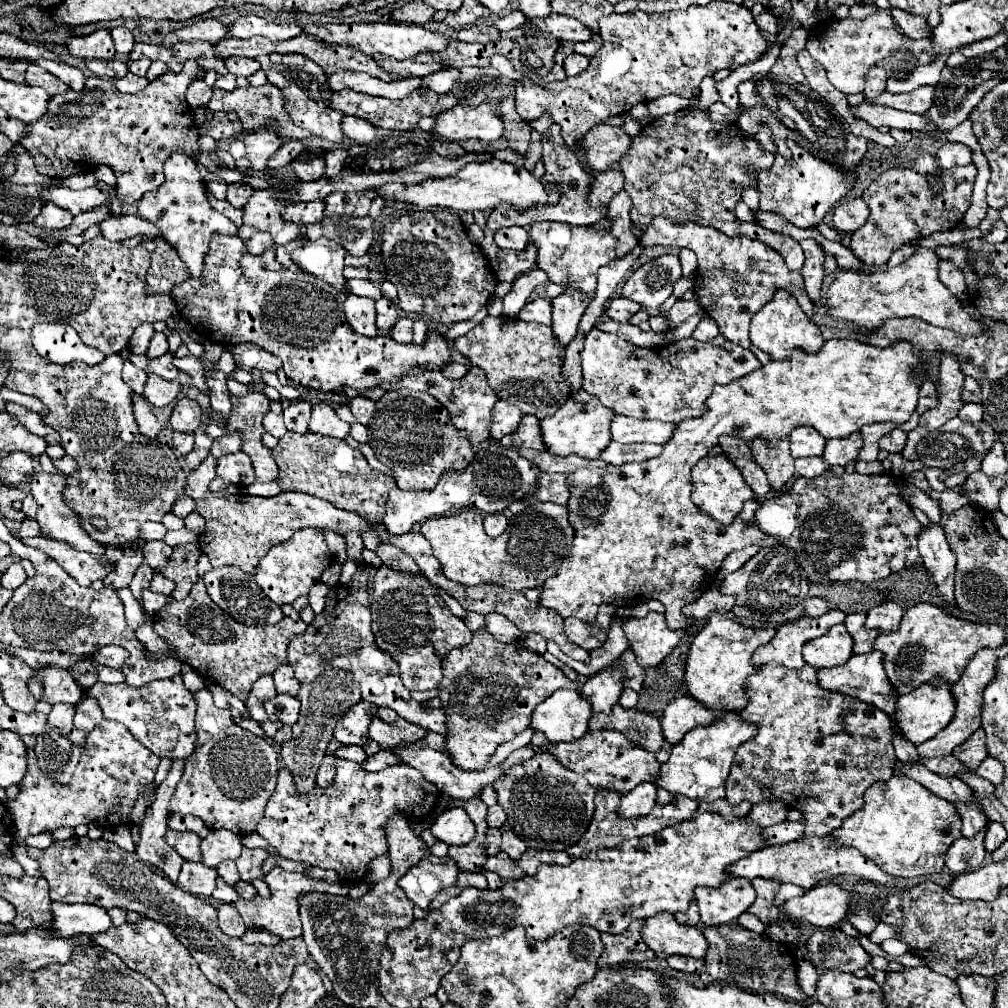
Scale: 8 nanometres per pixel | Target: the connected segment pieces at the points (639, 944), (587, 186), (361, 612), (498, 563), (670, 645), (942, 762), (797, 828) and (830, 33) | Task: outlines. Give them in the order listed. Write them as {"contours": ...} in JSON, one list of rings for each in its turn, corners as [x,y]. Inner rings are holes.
{"contours":[[[[644,920],[640,922],[630,922],[630,926],[622,934],[602,934],[604,942],[604,954],[598,958],[598,966],[614,966],[620,962],[642,962],[642,960],[652,960],[656,954],[648,950],[644,944],[640,930],[642,930]]],[[[552,124],[542,134],[542,148],[544,148],[544,168],[546,174],[540,178],[540,182],[558,182],[560,186],[560,202],[556,206],[532,206],[532,210],[512,210],[512,206],[500,206],[500,210],[492,210],[488,216],[488,226],[492,230],[500,230],[504,226],[530,226],[534,222],[566,222],[570,226],[590,226],[606,218],[606,206],[600,206],[600,210],[588,210],[588,190],[592,190],[592,174],[584,172],[578,164],[578,158],[568,150],[566,142],[562,140],[560,126]]],[[[356,570],[356,574],[352,576],[348,584],[336,584],[330,588],[330,592],[326,594],[326,608],[320,614],[316,614],[314,622],[304,630],[304,634],[298,634],[290,640],[288,662],[296,674],[296,680],[300,682],[300,692],[296,698],[300,700],[302,710],[300,710],[298,722],[292,726],[292,738],[286,740],[280,748],[280,756],[284,760],[286,770],[294,776],[294,786],[300,794],[308,794],[310,790],[316,788],[316,772],[318,772],[322,758],[326,756],[326,746],[332,738],[334,726],[342,718],[342,714],[356,702],[366,700],[376,706],[388,706],[396,710],[402,718],[408,718],[414,724],[420,724],[442,736],[448,734],[444,710],[436,710],[436,708],[424,710],[410,696],[410,690],[402,684],[402,678],[398,674],[398,664],[392,660],[388,652],[378,650],[376,646],[374,634],[370,630],[370,600],[368,600],[368,572],[366,570]]],[[[552,502],[528,504],[522,514],[510,518],[508,530],[498,538],[490,538],[484,532],[482,520],[484,520],[482,514],[472,512],[472,510],[464,510],[454,516],[442,516],[442,518],[432,518],[432,520],[422,522],[420,534],[424,534],[424,538],[430,542],[432,552],[436,554],[436,558],[442,566],[442,574],[448,576],[448,580],[460,582],[464,586],[478,586],[482,582],[492,582],[492,584],[504,586],[506,590],[538,588],[544,584],[546,578],[556,574],[562,558],[568,556],[568,550],[572,546],[572,526],[568,522],[568,508],[566,506],[558,506]]],[[[656,612],[646,618],[630,618],[624,622],[624,632],[642,668],[656,668],[684,638],[684,630],[670,630],[664,614]]],[[[952,754],[944,756],[944,758],[922,758],[920,762],[924,762],[924,766],[928,766],[928,770],[932,770],[934,774],[940,774],[940,776],[956,776],[958,772],[968,772],[968,768],[962,762],[958,762],[958,758],[954,758]]],[[[780,822],[776,826],[764,828],[764,842],[768,842],[768,846],[786,844],[802,838],[802,834],[804,834],[804,822]]],[[[878,8],[872,12],[872,16],[868,16],[864,20],[844,18],[844,20],[830,20],[830,22],[818,26],[818,30],[808,36],[806,50],[810,52],[812,58],[816,58],[824,66],[824,70],[828,72],[828,80],[842,94],[862,92],[866,72],[872,66],[876,66],[878,62],[882,62],[882,58],[888,58],[890,54],[894,54],[898,50],[912,54],[916,64],[920,64],[920,66],[930,64],[934,60],[934,50],[932,50],[930,38],[922,38],[922,40],[908,38],[894,24],[890,12],[878,10]]]]}

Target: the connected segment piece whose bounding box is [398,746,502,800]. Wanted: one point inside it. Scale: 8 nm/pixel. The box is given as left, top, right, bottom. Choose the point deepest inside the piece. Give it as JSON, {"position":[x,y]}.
{"position":[436,767]}

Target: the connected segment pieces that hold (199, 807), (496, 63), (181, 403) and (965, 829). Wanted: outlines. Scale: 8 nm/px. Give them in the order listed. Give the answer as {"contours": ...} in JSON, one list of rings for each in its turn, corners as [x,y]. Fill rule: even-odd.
{"contours":[[[[200,690],[194,698],[198,702],[198,742],[196,750],[186,758],[186,768],[174,790],[168,812],[200,816],[210,830],[226,828],[240,836],[252,834],[276,788],[278,754],[266,738],[258,738],[234,724],[230,710],[216,708],[210,690]]],[[[498,54],[492,56],[490,64],[492,64],[504,78],[508,78],[508,80],[512,80],[512,82],[522,82],[522,72],[518,72],[518,70],[512,66],[512,62],[506,60],[504,56],[498,56]]],[[[180,398],[172,412],[170,424],[176,432],[194,434],[196,428],[200,426],[200,420],[202,420],[202,408],[198,406],[198,402],[190,398]]],[[[956,802],[954,808],[956,808],[956,812],[958,812],[958,816],[964,824],[962,826],[962,836],[966,836],[966,838],[972,838],[978,830],[982,830],[988,824],[984,814],[976,806],[966,806],[962,802]]]]}

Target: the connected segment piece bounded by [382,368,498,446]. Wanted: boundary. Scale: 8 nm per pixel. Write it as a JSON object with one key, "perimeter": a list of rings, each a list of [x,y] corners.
{"perimeter":[[[470,368],[462,380],[444,378],[440,370],[432,370],[432,372],[424,372],[424,374],[404,374],[404,378],[400,378],[400,382],[394,382],[394,384],[384,382],[382,388],[386,388],[386,390],[410,388],[410,390],[428,392],[440,404],[444,404],[444,408],[450,412],[450,418],[452,418],[452,424],[456,426],[456,430],[460,430],[460,434],[464,434],[464,438],[468,438],[474,446],[490,438],[490,434],[488,434],[490,432],[490,418],[492,418],[492,408],[498,402],[498,398],[492,392],[492,388],[488,386],[482,370]]]}

